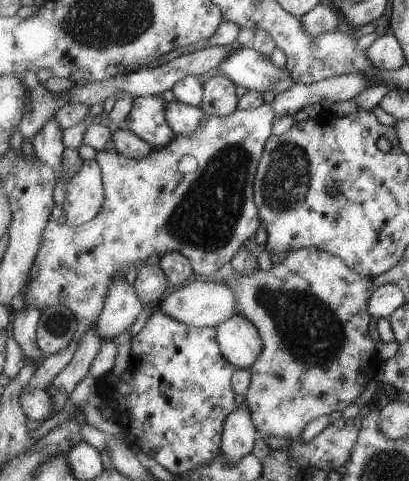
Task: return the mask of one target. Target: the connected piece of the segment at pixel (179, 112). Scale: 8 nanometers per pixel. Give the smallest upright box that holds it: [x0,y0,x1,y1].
[167,98,206,135]

